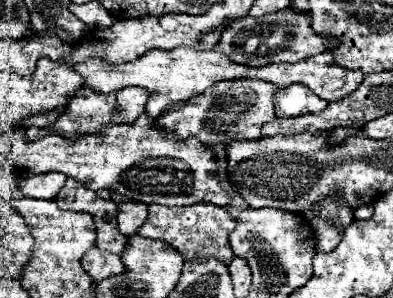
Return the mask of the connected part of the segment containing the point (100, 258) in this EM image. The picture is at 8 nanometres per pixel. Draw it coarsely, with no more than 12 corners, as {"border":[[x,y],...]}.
{"border":[[88,249],[80,265],[94,281],[120,275],[118,255]]}

